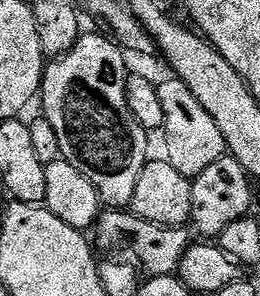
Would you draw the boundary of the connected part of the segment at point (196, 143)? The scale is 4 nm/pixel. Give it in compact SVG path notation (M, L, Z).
M168 77L164 83L158 84L158 88L161 109L165 109L167 118L163 122L162 129L162 134L167 135L165 158L173 165L173 169L177 169L177 173L192 180L196 175L200 175L208 165L213 165L213 161L217 161L225 154L227 151L225 137L221 137L221 129L217 129L217 121L213 121L213 117L205 113L201 101L193 97L189 85L185 85L177 78Z

